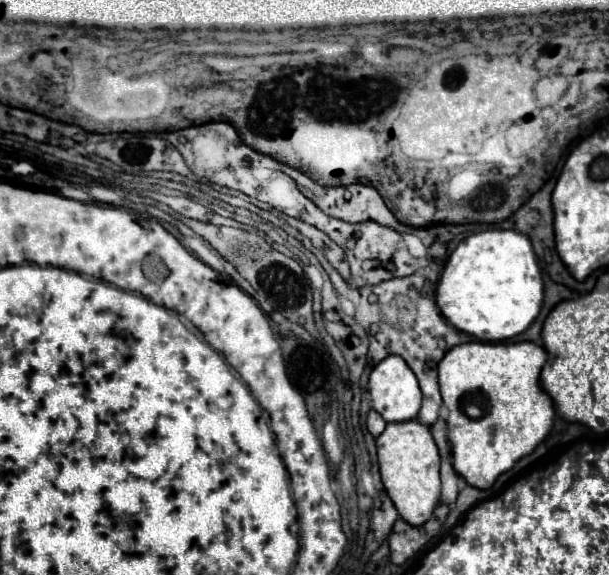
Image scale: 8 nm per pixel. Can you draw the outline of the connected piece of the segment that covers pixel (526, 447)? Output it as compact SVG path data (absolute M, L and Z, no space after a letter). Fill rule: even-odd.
M469 341L453 347L439 365L439 385L443 405L447 407L447 431L453 449L455 471L477 489L489 489L499 475L509 471L521 457L529 455L549 433L553 425L553 403L539 385L539 373L547 353L531 341L521 343L481 343Z

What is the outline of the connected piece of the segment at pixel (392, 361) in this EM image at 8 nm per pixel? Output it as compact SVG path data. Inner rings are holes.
M397 355L385 357L371 371L371 377L369 377L369 395L371 395L371 401L373 401L373 409L367 415L367 429L369 429L369 433L373 437L379 437L387 423L401 423L401 421L415 419L419 409L421 409L421 389L419 389L417 377L413 377L413 371Z

